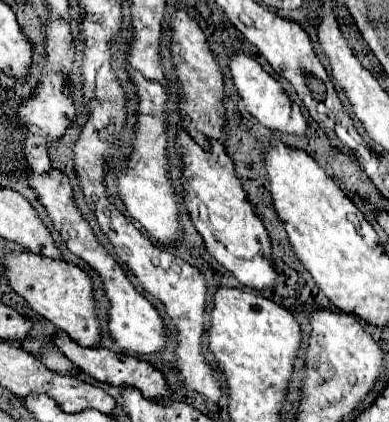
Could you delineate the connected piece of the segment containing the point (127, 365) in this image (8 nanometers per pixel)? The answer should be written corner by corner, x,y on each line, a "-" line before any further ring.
56,332
54,334
56,338
56,346
80,368
84,370
88,376
92,376
94,380
98,382
106,382
106,384
112,384
112,386
132,386
132,388
138,388
144,398
150,398
150,400
162,400
162,398
170,398
172,396
172,388
168,386
164,374
154,368
150,362
144,362
144,360
138,360
136,356
128,356
128,354
116,354
112,350
106,350
106,348
84,348
80,346
78,342
74,342
68,334
64,332

